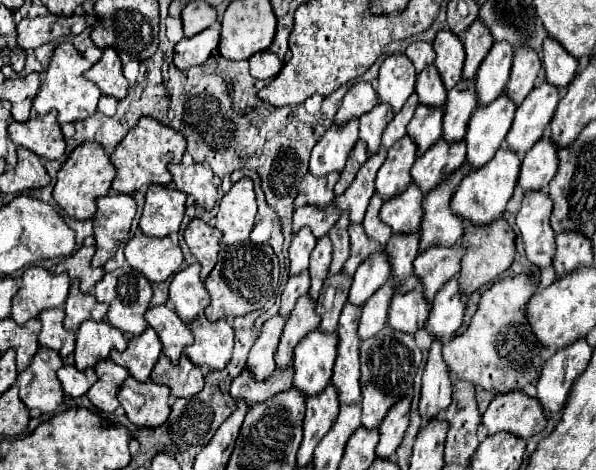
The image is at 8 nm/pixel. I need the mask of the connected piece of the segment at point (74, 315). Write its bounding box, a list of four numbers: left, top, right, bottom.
[63,280,97,330]

